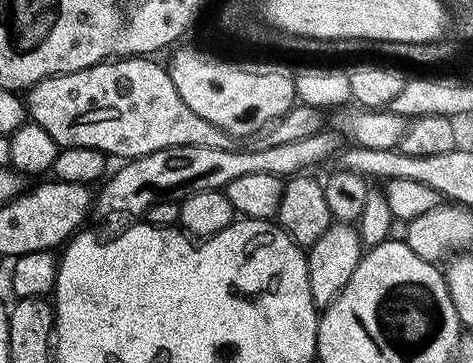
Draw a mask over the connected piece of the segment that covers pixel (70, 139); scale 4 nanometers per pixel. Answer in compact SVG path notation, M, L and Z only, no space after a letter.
M151 56L115 58L81 72L55 74L41 80L25 94L30 121L45 128L61 148L93 148L118 160L149 156L149 152L161 152L161 148L189 144L232 149L232 135L197 116L181 100L181 92L177 92L177 84L173 84L166 65L155 61L159 60Z

